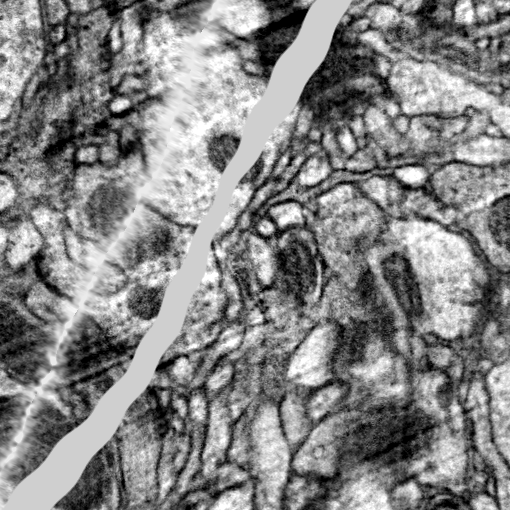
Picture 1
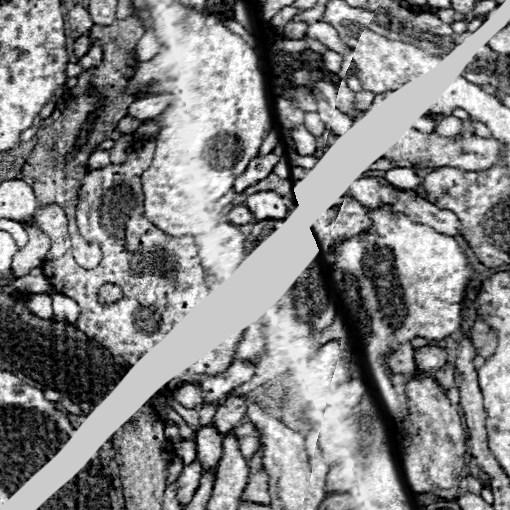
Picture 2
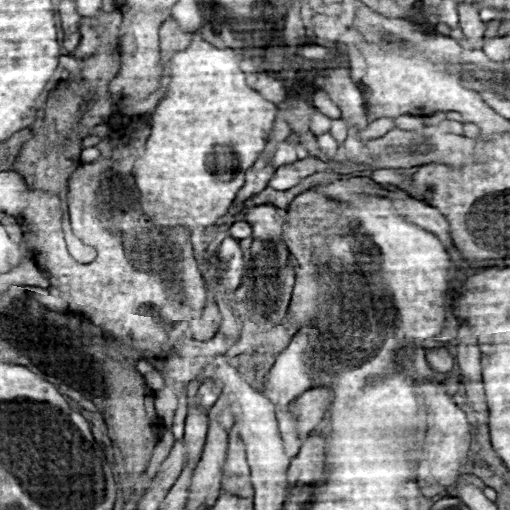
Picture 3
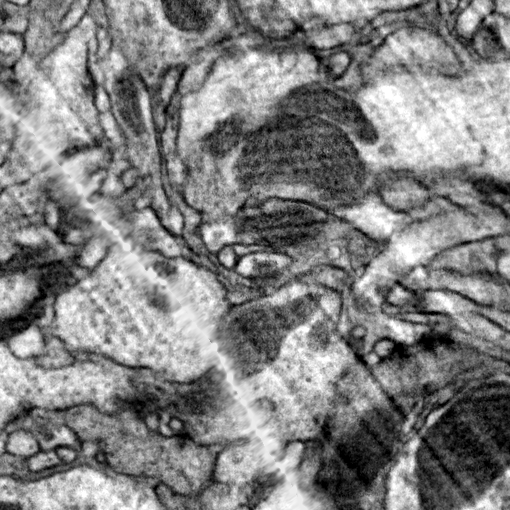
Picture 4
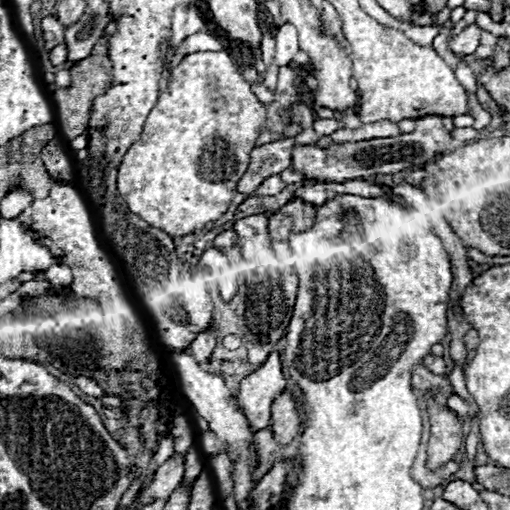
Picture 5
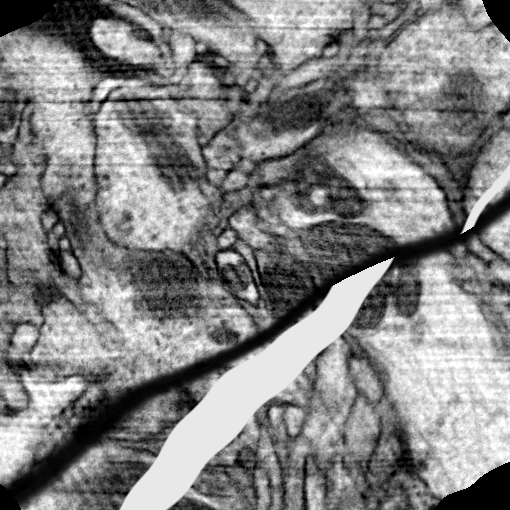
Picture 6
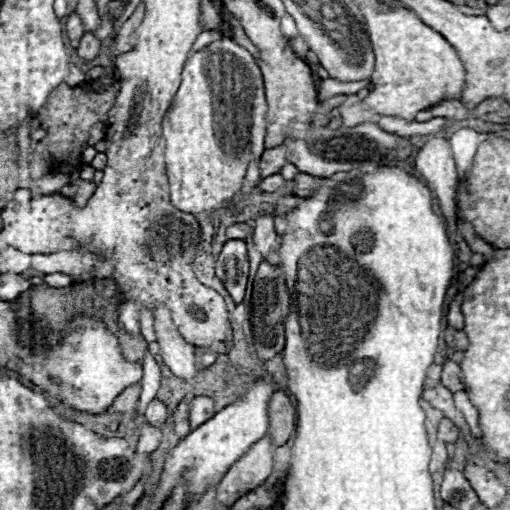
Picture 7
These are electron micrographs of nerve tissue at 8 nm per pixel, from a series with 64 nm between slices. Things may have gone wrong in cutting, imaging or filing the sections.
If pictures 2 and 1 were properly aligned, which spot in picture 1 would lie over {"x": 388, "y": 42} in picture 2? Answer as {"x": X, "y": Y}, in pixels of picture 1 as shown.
{"x": 422, "y": 63}

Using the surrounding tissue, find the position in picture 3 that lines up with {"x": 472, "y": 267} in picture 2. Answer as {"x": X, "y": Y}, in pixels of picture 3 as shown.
{"x": 457, "y": 267}

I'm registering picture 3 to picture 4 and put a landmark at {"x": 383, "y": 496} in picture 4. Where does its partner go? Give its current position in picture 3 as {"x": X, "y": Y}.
{"x": 6, "y": 364}

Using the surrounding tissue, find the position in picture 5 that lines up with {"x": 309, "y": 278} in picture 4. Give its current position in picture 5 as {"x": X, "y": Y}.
{"x": 207, "y": 316}

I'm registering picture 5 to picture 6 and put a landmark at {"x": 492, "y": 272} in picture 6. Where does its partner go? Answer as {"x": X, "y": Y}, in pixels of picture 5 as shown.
{"x": 453, "y": 402}

